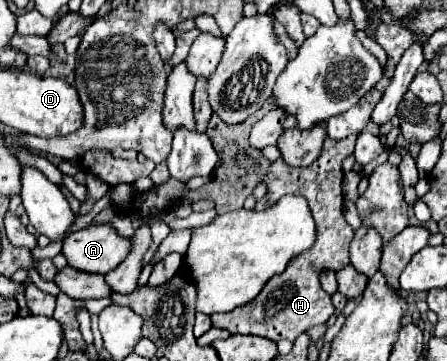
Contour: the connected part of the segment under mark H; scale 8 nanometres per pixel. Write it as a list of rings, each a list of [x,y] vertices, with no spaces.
[[[351,134],[343,140],[325,138],[321,156],[307,168],[291,168],[281,158],[275,160],[267,174],[261,178],[261,182],[267,186],[267,206],[273,206],[281,196],[295,194],[305,196],[311,208],[311,214],[315,218],[315,230],[317,238],[309,250],[299,254],[299,258],[291,258],[287,264],[287,270],[283,274],[271,278],[267,286],[263,288],[263,294],[255,298],[255,302],[249,302],[247,306],[239,306],[239,310],[231,310],[225,314],[211,314],[211,324],[215,328],[223,328],[229,334],[251,334],[251,336],[263,336],[273,342],[279,340],[295,340],[299,334],[303,334],[307,328],[325,324],[335,308],[331,304],[331,296],[323,292],[319,284],[319,274],[323,268],[345,268],[349,264],[349,242],[353,238],[353,228],[343,218],[343,160],[353,154],[357,136]]]

